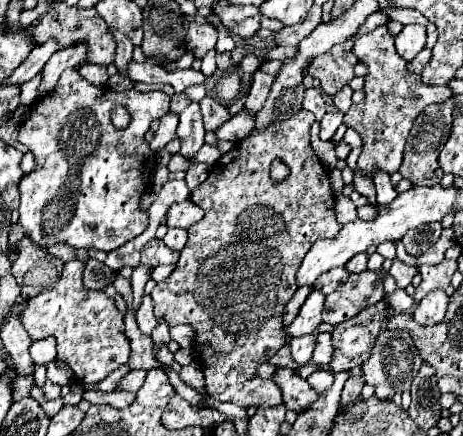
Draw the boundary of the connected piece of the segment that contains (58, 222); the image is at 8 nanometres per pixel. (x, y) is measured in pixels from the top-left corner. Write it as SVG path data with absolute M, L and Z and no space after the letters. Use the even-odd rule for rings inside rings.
M69 69L61 75L57 87L51 91L51 93L45 93L41 97L35 99L35 103L31 105L31 111L29 111L29 117L23 121L21 129L19 129L19 143L27 145L27 149L35 155L35 169L25 175L21 181L19 181L19 191L21 191L21 205L19 205L19 223L25 227L27 235L41 247L49 247L49 245L55 245L55 243L67 243L71 247L77 247L77 249L91 249L91 247L97 247L101 251L113 251L117 247L121 247L123 243L131 241L133 237L141 235L145 229L147 229L147 213L139 209L139 199L149 183L149 173L151 173L151 167L155 163L155 155L151 151L151 147L147 145L147 141L143 139L145 133L149 131L151 123L163 115L167 115L169 111L169 95L165 95L163 91L149 91L149 93L141 93L141 91L121 91L121 93L113 93L111 89L105 89L105 87L95 87L91 85L89 81L85 81L77 69ZM115 103L121 103L127 107L127 111L131 113L131 123L127 129L115 129L111 125L111 109Z

